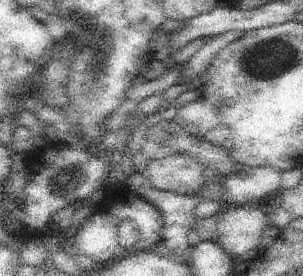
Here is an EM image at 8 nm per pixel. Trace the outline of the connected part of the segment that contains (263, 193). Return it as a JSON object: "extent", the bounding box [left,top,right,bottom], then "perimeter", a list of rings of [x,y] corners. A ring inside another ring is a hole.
{"extent":[225,167,282,205],"perimeter":[[[241,167],[225,177],[226,203],[236,205],[260,205],[270,197],[270,193],[280,190],[282,173],[270,167]]]}

